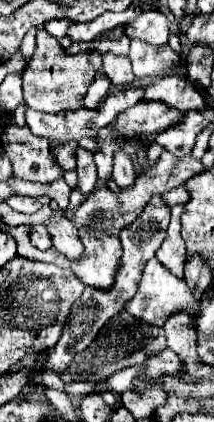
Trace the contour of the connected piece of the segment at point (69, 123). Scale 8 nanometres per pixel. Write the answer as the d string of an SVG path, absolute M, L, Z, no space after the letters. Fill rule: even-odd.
M129 88L127 92L111 92L107 96L107 100L95 108L95 110L87 110L87 108L81 108L81 110L75 110L75 112L57 112L57 114L43 114L43 112L35 112L31 108L27 108L25 112L25 122L29 126L29 130L35 134L35 136L43 136L43 138L51 138L51 140L57 140L59 144L69 144L69 142L79 142L81 138L85 136L95 136L99 128L107 126L109 122L113 122L125 108L131 108L135 106L137 102L141 102L143 98L143 90L133 90Z

